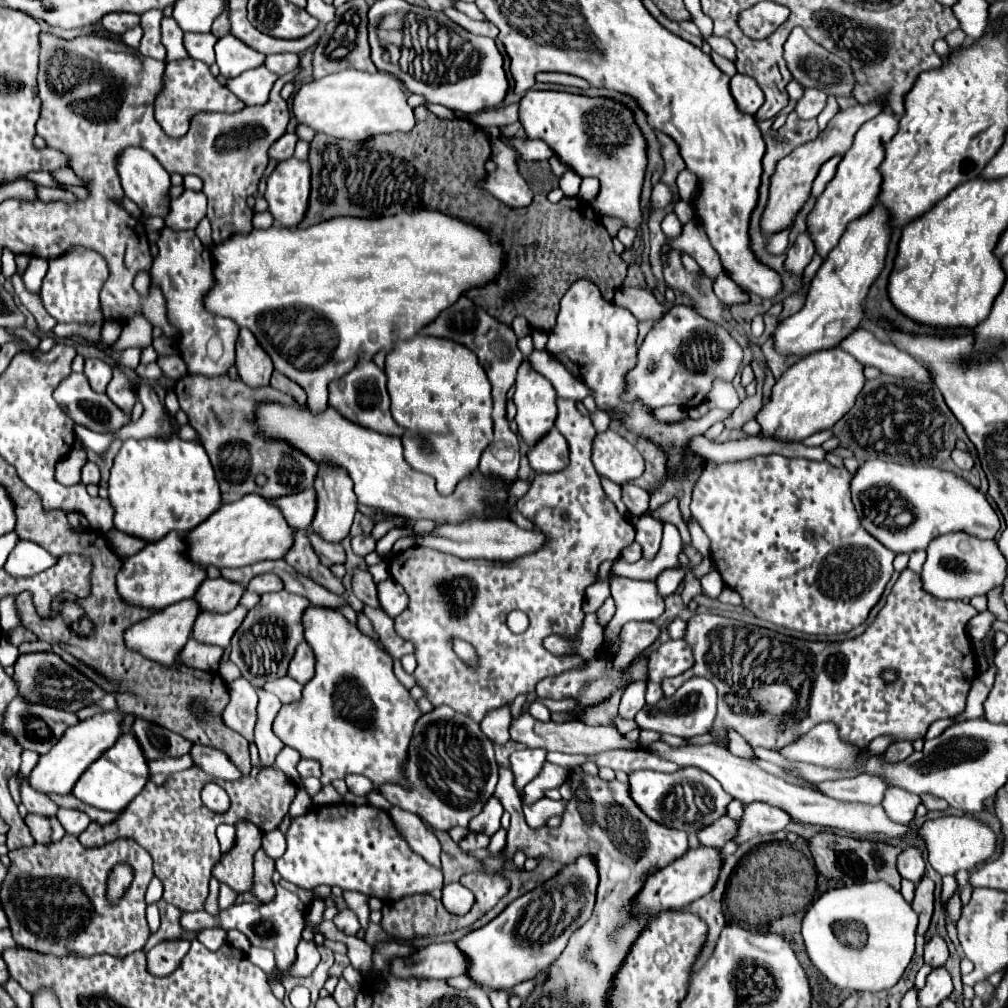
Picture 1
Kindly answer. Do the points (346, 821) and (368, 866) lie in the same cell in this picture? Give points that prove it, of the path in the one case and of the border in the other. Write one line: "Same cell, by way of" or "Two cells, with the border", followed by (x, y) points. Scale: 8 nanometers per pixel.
Same cell, by way of (363, 843), (366, 852)

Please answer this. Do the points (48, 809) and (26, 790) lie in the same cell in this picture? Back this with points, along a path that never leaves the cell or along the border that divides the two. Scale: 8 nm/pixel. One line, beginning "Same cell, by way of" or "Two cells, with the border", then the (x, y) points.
Same cell, by way of (37, 802)

